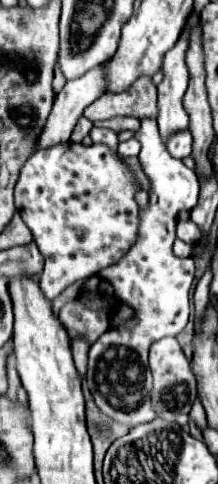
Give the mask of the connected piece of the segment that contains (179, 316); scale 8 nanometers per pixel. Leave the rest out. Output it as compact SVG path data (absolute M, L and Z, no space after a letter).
M141 119L141 127L135 133L135 139L141 143L141 165L147 177L151 179L149 207L141 209L139 239L131 251L115 265L99 273L101 279L109 281L115 289L115 295L121 303L133 309L137 317L135 327L113 327L105 331L89 349L89 367L87 367L87 385L95 399L95 405L113 421L127 427L149 423L157 419L157 411L151 403L153 377L147 365L147 351L153 341L163 337L175 337L183 331L189 321L189 289L193 283L195 265L193 259L179 259L173 253L175 225L177 215L183 209L193 209L199 199L199 181L193 169L187 169L183 161L173 159L165 145L161 143L157 121Z

